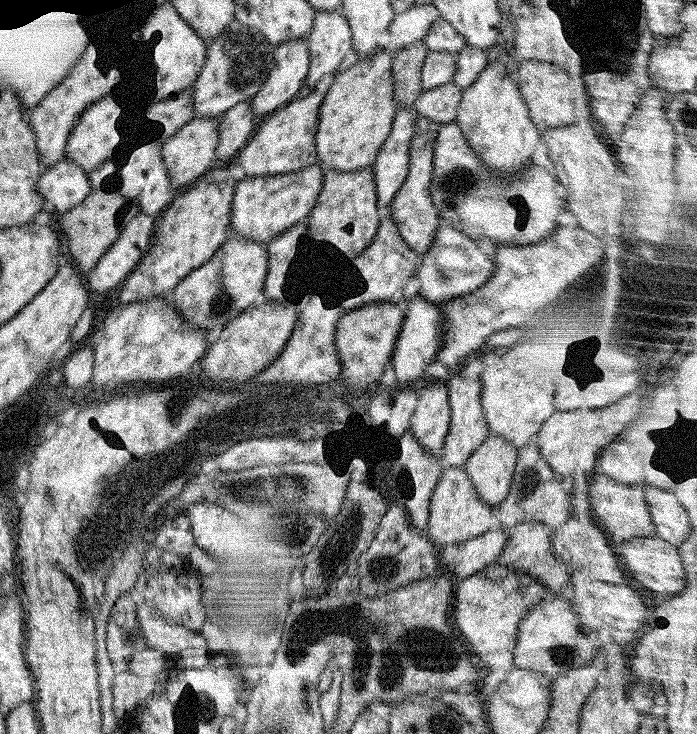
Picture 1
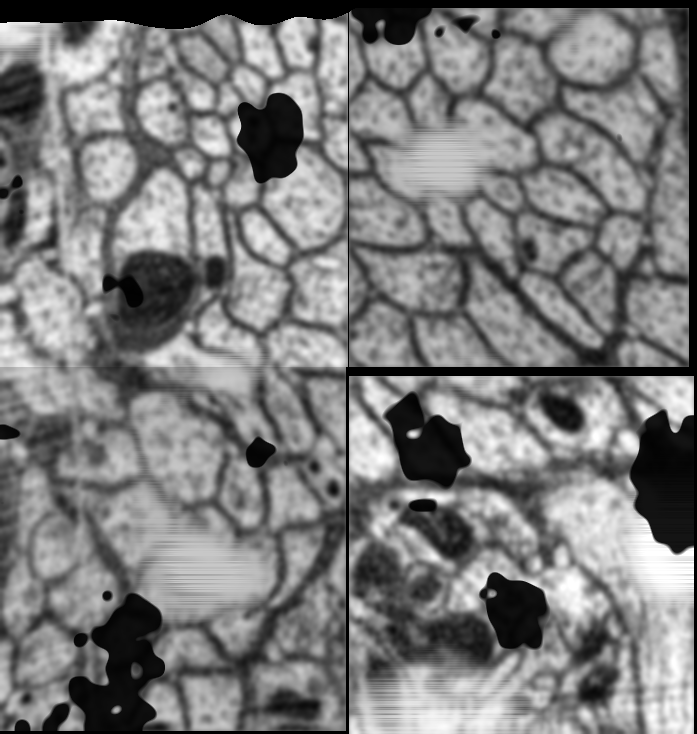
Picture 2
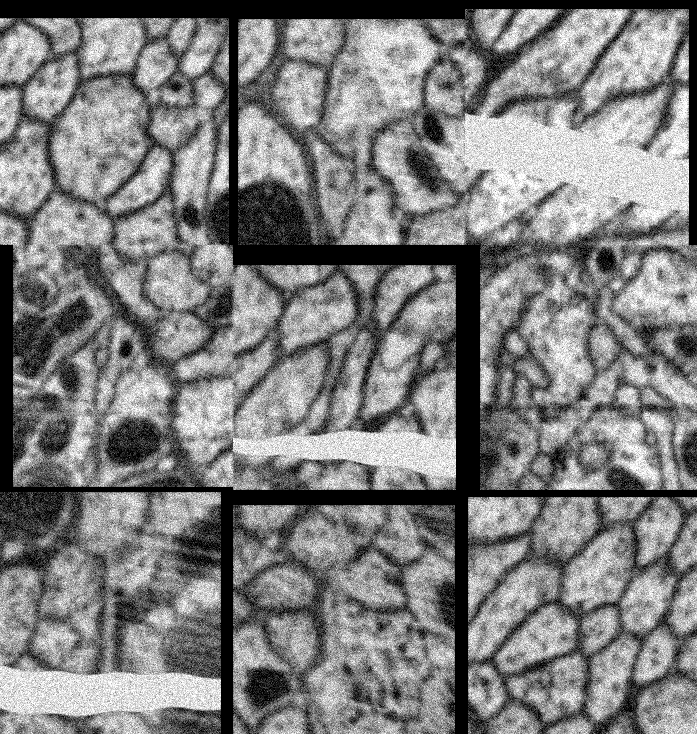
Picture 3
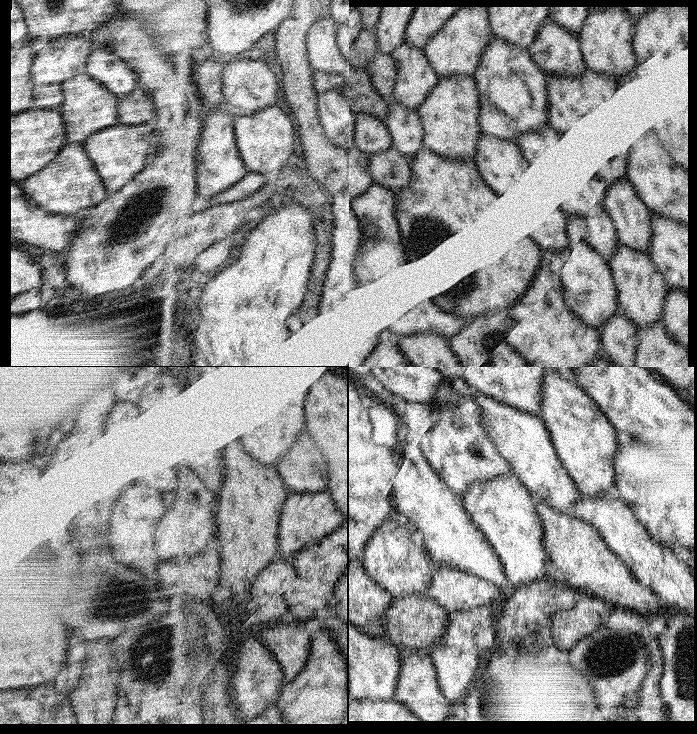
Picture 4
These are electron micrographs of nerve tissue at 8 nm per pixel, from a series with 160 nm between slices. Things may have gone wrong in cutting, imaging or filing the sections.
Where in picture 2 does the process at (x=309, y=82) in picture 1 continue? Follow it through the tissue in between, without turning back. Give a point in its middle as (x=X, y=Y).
(x=342, y=145)

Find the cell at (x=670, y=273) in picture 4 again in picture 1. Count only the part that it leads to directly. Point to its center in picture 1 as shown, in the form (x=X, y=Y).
(x=172, y=53)

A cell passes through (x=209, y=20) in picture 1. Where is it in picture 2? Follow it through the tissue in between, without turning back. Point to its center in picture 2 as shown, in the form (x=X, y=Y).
(x=428, y=102)

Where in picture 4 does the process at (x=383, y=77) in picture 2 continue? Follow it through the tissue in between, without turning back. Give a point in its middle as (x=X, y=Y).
(x=578, y=107)

